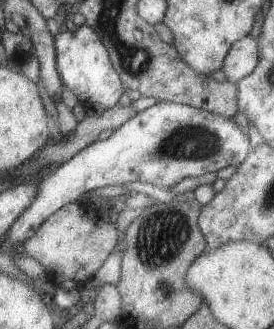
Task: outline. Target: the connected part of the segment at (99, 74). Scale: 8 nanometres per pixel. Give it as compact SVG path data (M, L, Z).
M87 24L81 26L70 26L69 30L61 31L54 36L54 44L56 47L56 64L59 75L64 85L67 85L71 91L77 96L77 99L86 109L91 109L93 105L104 105L107 108L113 107L119 103L119 97L126 90L124 83L121 81L120 75L115 71L112 61L110 60L107 48L103 45L101 38Z

